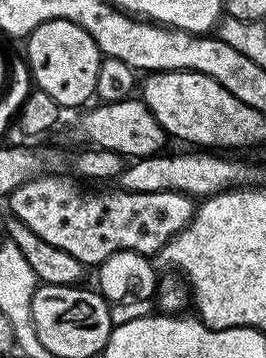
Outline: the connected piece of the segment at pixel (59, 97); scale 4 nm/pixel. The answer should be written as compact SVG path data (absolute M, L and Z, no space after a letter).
M59 18L58 20L49 20L43 22L37 30L33 30L27 35L28 42L28 66L32 69L32 78L35 89L54 96L54 100L61 108L68 106L83 107L89 97L90 99L96 93L96 81L98 80L98 68L102 57L100 49L94 44L94 40L78 24L67 22Z

